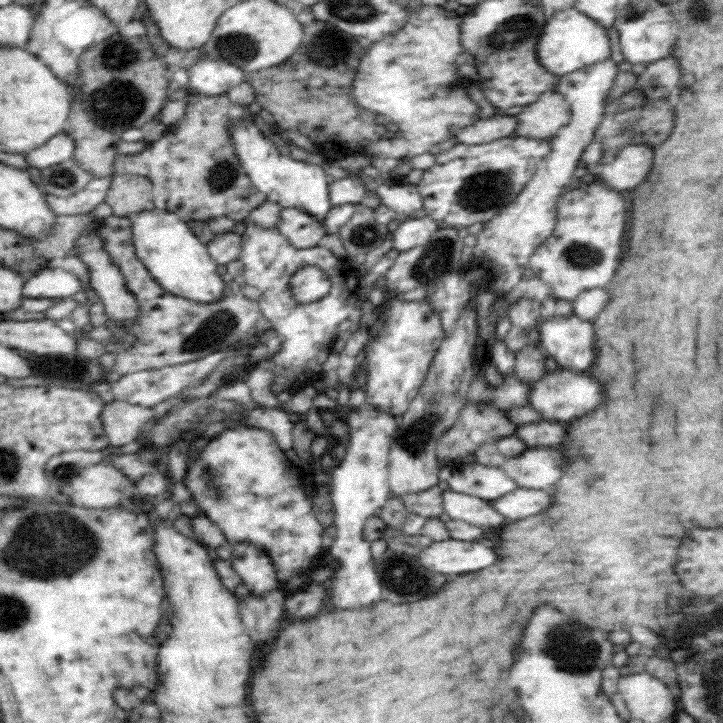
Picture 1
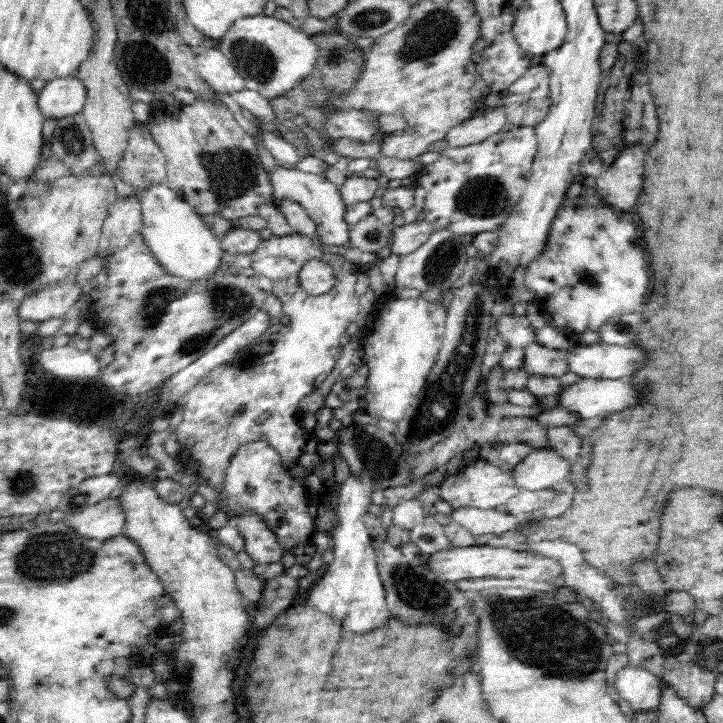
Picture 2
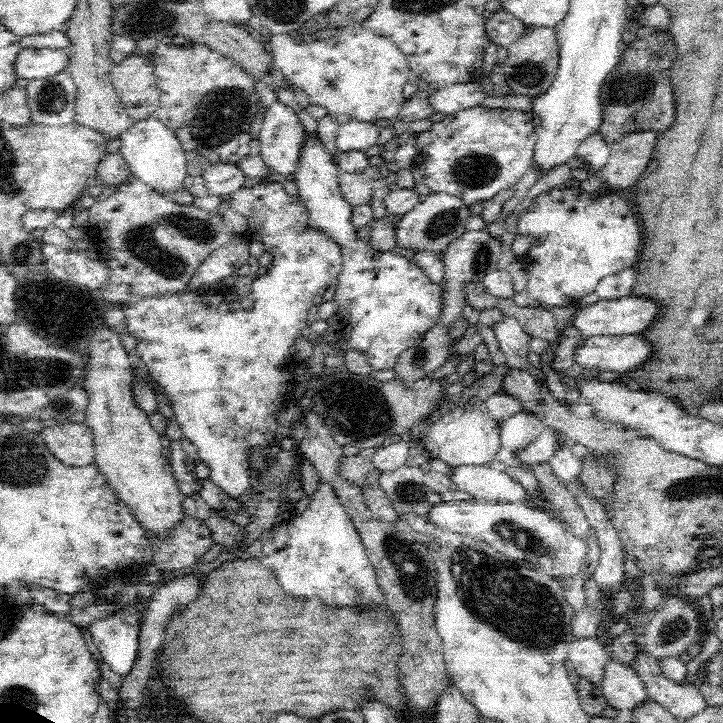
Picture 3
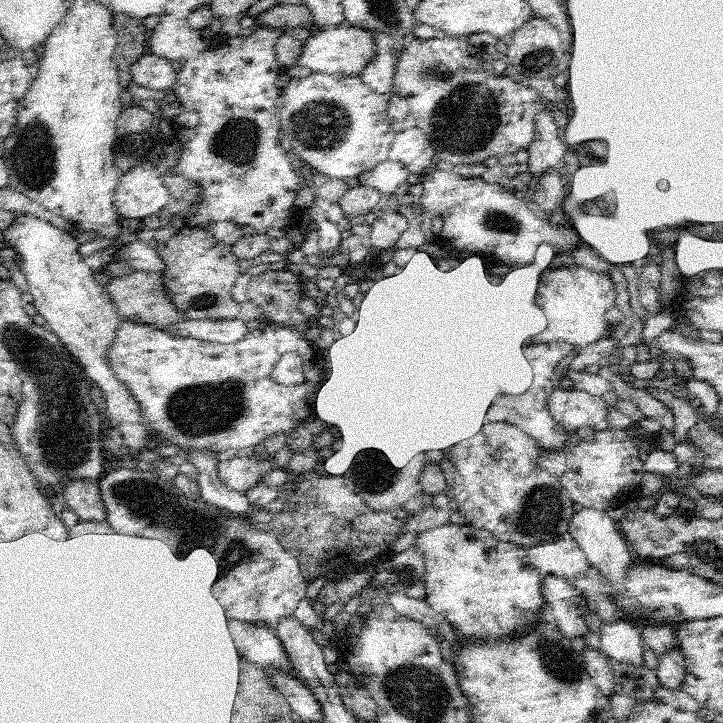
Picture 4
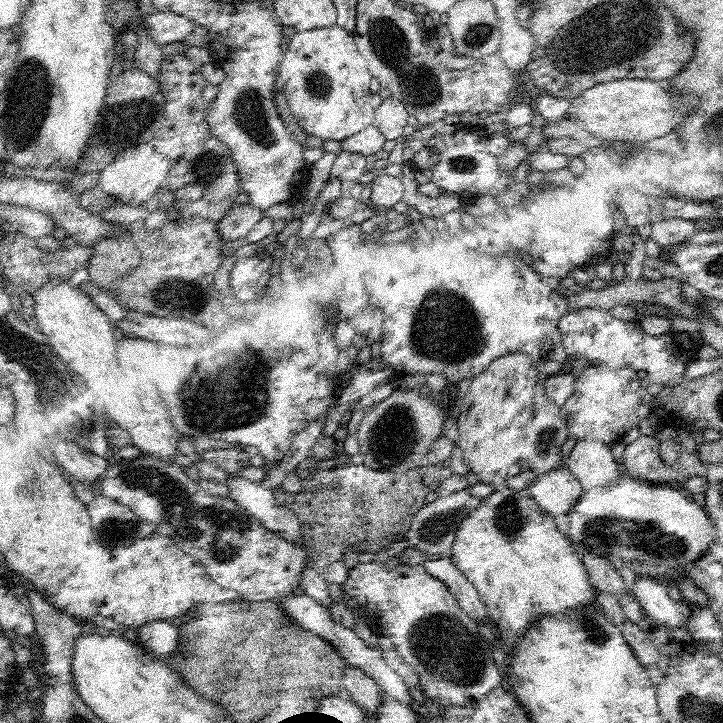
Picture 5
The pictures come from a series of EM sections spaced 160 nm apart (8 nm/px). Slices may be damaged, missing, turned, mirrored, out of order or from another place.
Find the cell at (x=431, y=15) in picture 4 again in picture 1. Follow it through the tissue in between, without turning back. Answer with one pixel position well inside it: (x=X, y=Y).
(x=568, y=44)

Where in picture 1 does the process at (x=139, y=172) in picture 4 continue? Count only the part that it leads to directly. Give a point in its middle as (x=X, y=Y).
(x=176, y=259)

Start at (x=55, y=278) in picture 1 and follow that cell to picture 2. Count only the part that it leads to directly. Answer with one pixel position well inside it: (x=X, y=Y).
(x=56, y=302)

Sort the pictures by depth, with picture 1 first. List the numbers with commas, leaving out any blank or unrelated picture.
1, 2, 3, 5, 4

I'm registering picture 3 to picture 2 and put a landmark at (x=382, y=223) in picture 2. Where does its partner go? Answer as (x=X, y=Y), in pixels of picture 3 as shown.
(x=371, y=182)

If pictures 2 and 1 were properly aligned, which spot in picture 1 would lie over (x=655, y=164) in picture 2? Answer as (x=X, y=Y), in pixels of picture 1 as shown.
(x=663, y=158)

